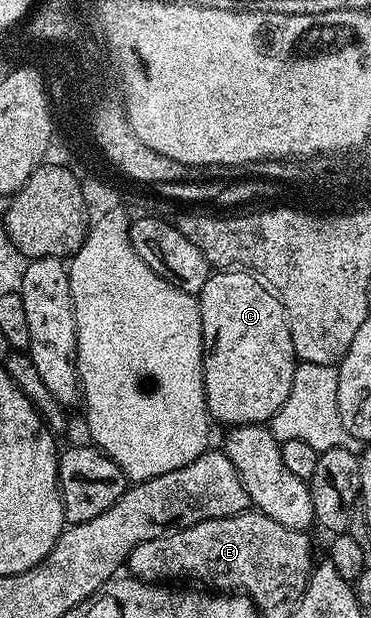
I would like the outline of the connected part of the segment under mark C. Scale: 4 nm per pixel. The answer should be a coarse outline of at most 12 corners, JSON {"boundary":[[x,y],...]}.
{"boundary":[[242,271],[197,296],[208,414],[262,426],[297,364],[283,304]]}

